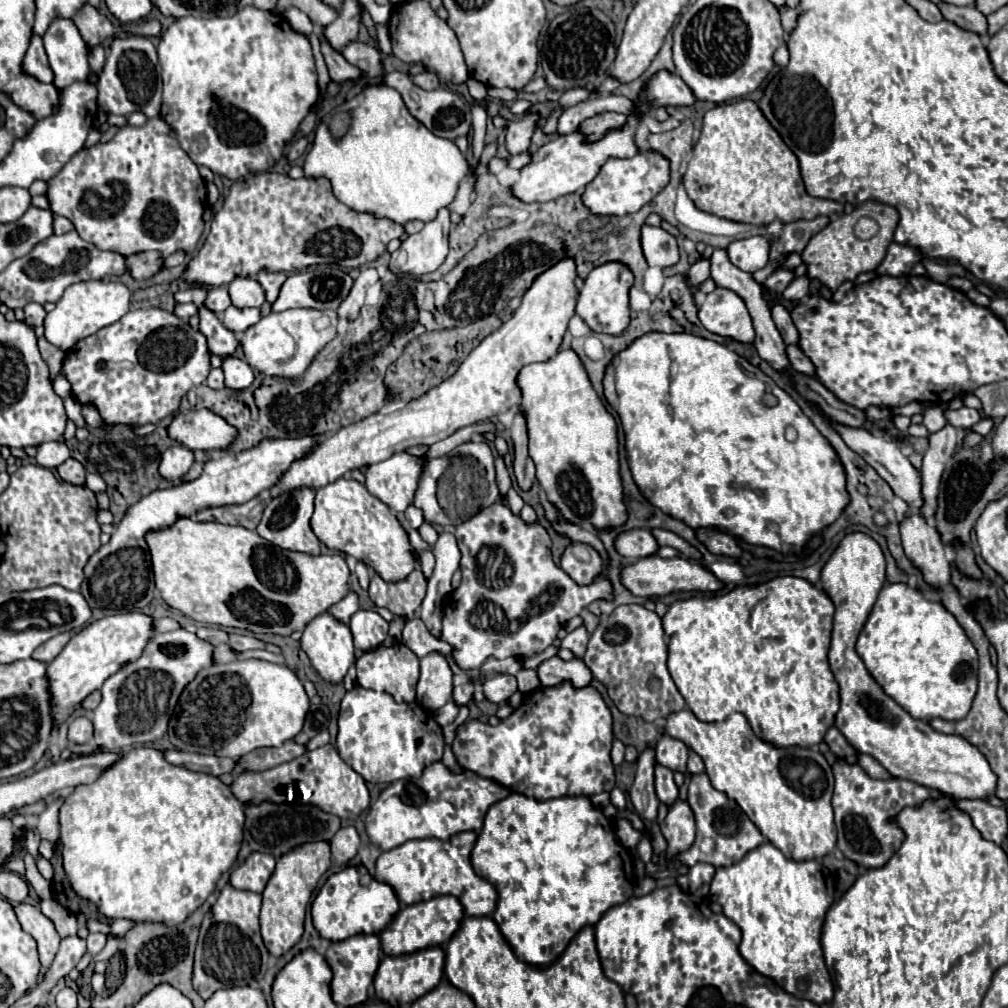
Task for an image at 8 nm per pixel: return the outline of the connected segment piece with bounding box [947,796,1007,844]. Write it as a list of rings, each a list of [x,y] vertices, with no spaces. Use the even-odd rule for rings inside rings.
[[[947,796],[955,802],[955,806],[971,816],[973,826],[979,830],[979,834],[985,840],[991,840],[995,844],[1001,844],[1007,836],[1007,814],[1005,808],[995,808],[987,804],[985,800],[955,800],[953,796]]]

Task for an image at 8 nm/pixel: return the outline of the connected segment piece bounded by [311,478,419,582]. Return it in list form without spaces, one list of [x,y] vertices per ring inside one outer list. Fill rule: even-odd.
[[[339,478],[315,492],[311,530],[327,548],[355,556],[387,582],[403,580],[409,572],[419,568],[419,554],[409,544],[407,532],[389,506],[369,494],[369,490],[353,478]]]

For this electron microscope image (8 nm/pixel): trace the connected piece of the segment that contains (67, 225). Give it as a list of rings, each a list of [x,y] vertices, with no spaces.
[[[53,214],[53,232],[55,232],[55,234],[65,234],[65,232],[71,232],[71,230],[73,230],[71,220],[67,220],[65,216]]]

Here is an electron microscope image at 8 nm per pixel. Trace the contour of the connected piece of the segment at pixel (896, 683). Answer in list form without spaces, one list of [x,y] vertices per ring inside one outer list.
[[[887,584],[859,634],[857,654],[869,674],[903,710],[919,720],[961,720],[977,692],[977,650],[941,602],[929,602],[907,584]]]

